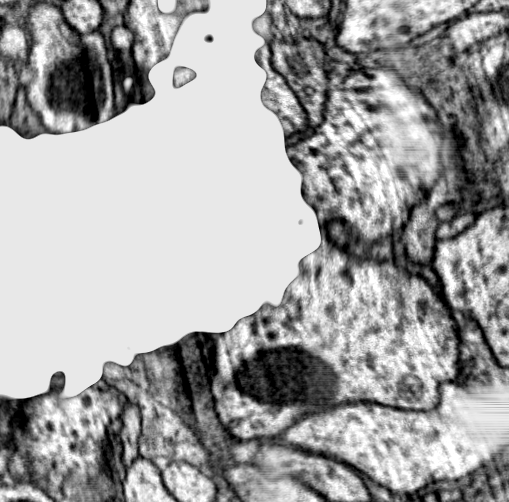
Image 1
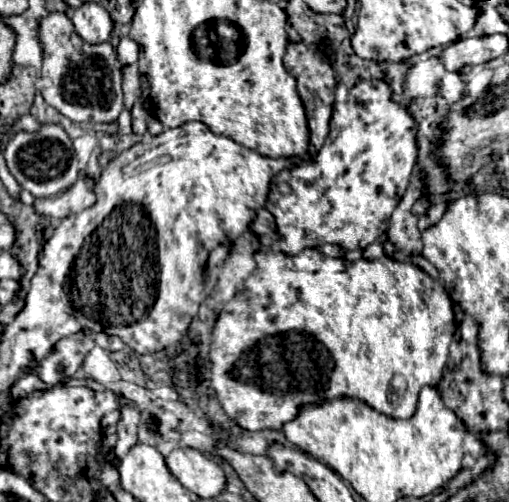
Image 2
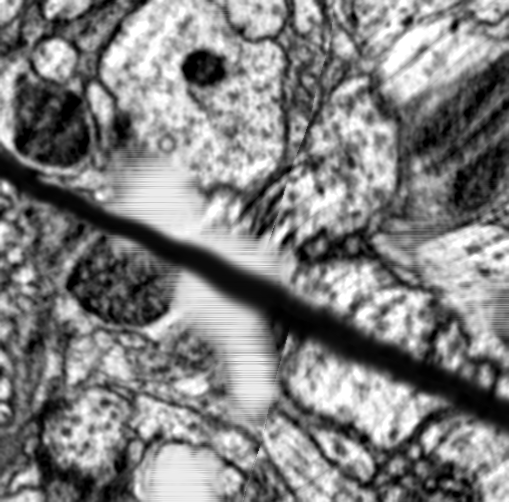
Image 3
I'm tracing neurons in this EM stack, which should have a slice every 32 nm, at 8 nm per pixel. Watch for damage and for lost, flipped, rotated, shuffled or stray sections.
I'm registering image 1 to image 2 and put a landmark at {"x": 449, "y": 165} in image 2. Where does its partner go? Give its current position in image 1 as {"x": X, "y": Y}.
{"x": 477, "y": 171}

